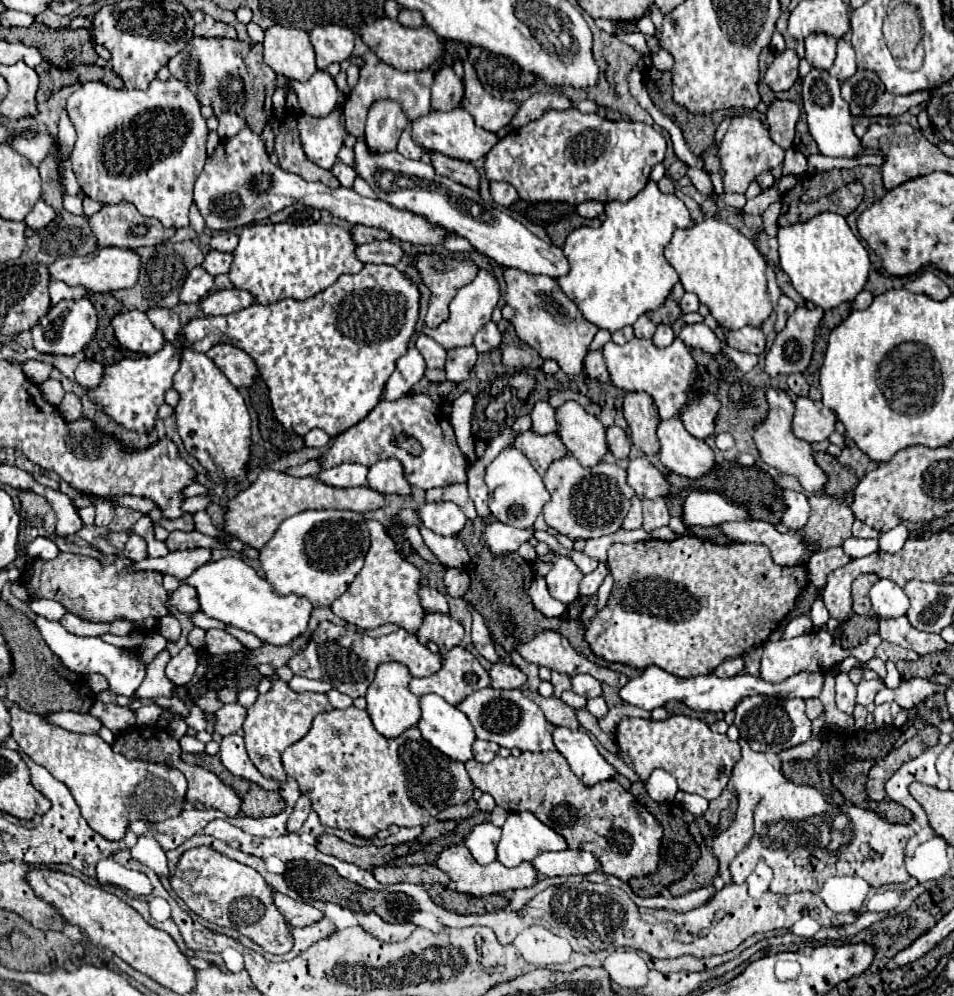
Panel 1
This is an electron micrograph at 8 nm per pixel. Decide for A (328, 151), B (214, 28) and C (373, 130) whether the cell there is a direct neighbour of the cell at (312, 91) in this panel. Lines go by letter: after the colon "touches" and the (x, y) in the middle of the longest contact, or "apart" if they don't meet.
A: touches (320, 116)
B: apart
C: apart

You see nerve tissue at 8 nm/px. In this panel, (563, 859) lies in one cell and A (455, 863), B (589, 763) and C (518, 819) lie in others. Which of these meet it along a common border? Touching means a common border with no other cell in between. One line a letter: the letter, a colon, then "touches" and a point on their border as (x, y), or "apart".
A: touches (536, 869)
B: apart
C: touches (548, 851)

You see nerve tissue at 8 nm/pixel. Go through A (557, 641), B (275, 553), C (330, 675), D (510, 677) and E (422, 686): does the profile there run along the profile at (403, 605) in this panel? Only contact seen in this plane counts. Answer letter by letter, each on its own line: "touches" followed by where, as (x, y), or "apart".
A: apart
B: touches (361, 566)
C: touches (407, 631)
D: apart
E: apart

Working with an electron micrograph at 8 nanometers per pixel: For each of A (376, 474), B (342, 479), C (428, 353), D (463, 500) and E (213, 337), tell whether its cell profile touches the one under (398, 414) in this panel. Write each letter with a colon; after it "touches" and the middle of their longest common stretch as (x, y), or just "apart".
A: touches (401, 465)
B: touches (346, 462)
C: apart
D: touches (445, 486)
E: touches (360, 421)

